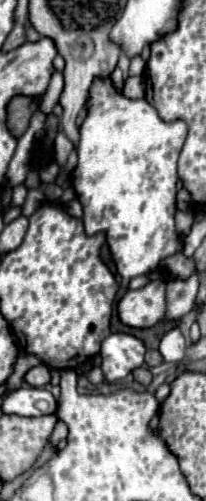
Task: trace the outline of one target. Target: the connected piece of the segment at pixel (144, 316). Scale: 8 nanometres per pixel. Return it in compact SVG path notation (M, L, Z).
M152 281L138 291L128 291L118 303L120 321L130 327L152 327L164 319L164 281Z

